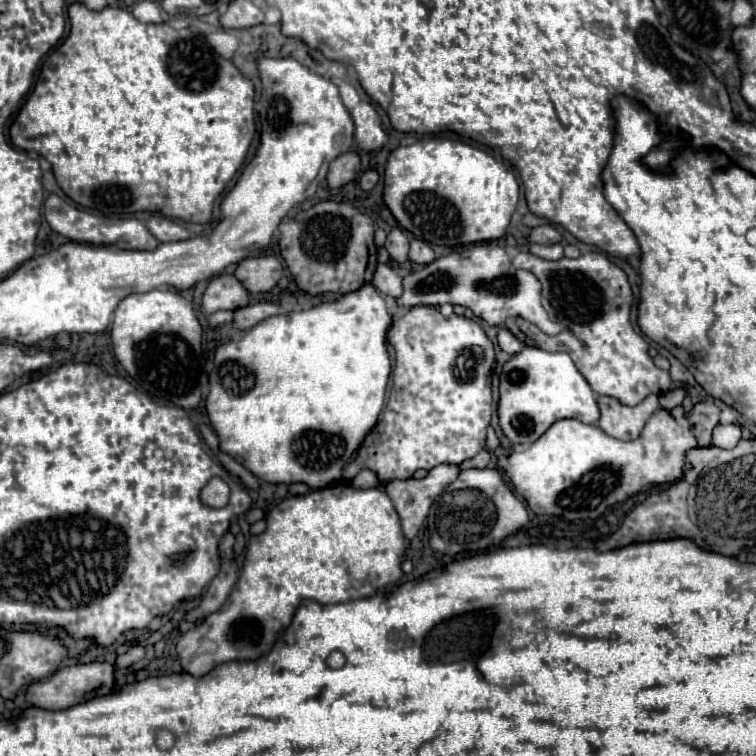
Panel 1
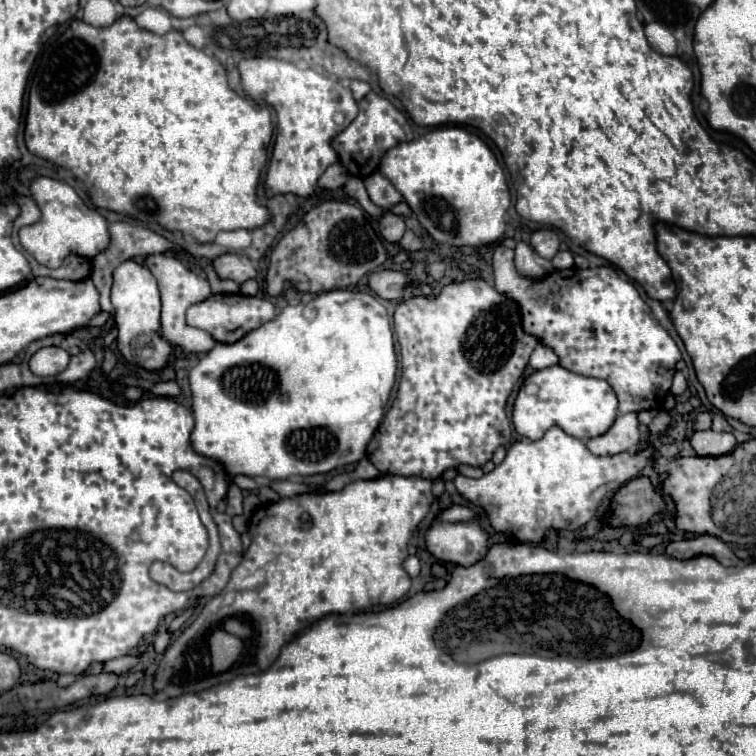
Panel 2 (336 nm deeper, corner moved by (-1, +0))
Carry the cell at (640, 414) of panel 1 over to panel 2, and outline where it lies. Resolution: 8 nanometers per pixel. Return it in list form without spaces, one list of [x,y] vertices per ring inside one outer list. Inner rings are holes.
[[[621,414],[607,434],[589,438],[587,450],[595,456],[615,456],[621,452],[635,450],[639,446],[639,422],[637,414]]]

